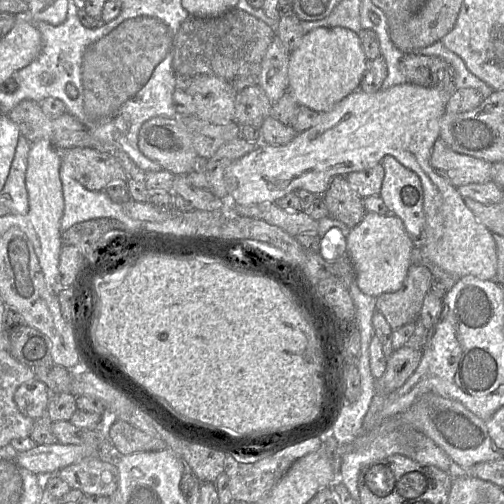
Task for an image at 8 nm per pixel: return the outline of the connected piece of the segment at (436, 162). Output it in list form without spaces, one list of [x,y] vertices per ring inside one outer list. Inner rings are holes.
[[[440,138],[433,145],[429,162],[438,175],[455,187],[492,179],[492,163],[457,153]]]

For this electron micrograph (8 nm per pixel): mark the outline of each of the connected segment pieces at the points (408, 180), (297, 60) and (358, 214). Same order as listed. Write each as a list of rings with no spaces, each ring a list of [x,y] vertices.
[[[384,156],[380,162],[384,179],[379,196],[389,214],[399,217],[408,235],[416,238],[425,226],[424,195],[416,173],[404,167],[393,156]]]
[[[343,27],[314,29],[305,34],[297,48],[291,52],[288,65],[289,91],[299,106],[306,106],[318,113],[327,112],[359,89],[367,61],[358,33]]]
[[[346,176],[333,177],[323,198],[329,216],[350,229],[359,224],[367,213],[363,199],[348,183]]]

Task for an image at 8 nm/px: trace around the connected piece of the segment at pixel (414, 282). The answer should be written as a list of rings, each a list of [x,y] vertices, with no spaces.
[[[412,264],[398,291],[376,297],[376,311],[384,316],[392,330],[417,321],[431,285],[432,273],[429,268],[426,265]]]

